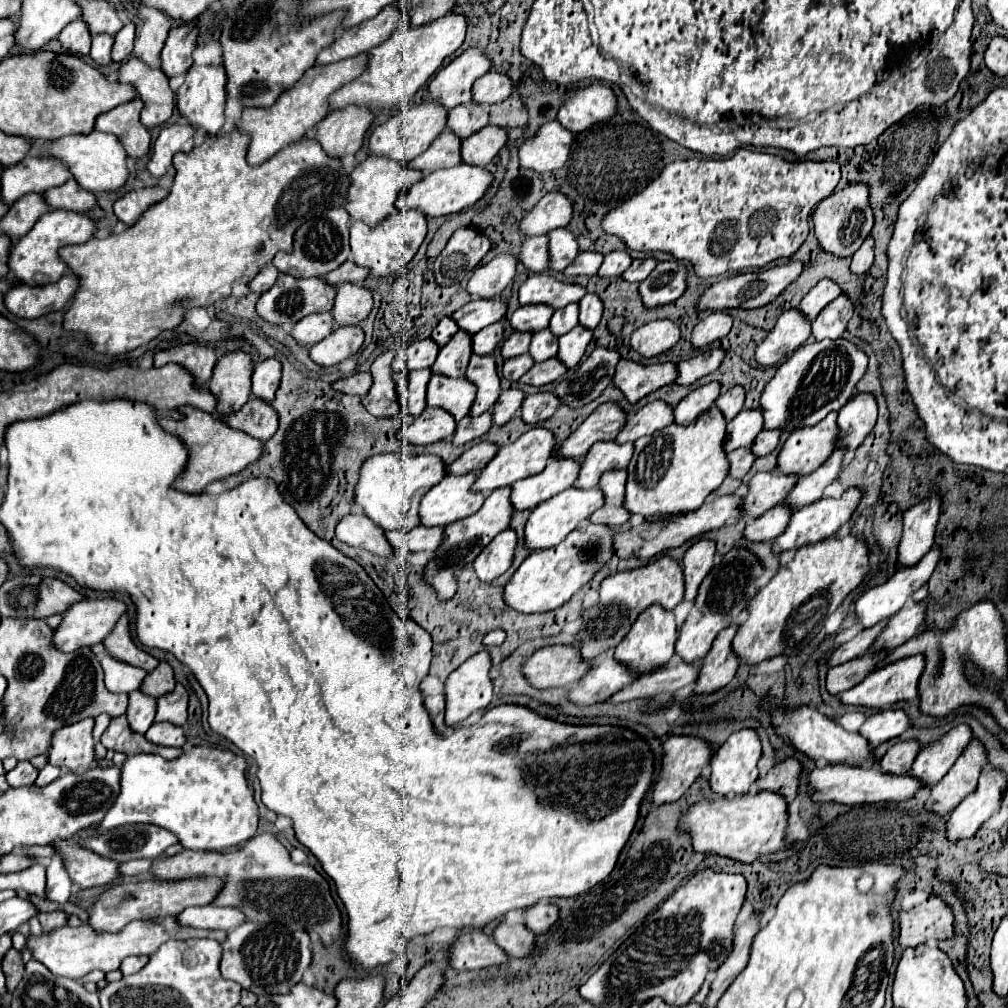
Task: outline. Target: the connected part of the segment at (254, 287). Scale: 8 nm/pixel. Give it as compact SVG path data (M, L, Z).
M267 263L267 265L257 273L257 277L249 283L251 291L257 291L257 293L269 291L269 289L273 287L273 283L277 281L277 275L279 275L277 267L273 267L273 263Z

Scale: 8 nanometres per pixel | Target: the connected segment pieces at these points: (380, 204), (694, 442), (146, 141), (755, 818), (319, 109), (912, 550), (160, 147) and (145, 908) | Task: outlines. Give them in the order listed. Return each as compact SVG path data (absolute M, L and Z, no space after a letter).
M369 155L363 163L355 167L355 171L349 177L351 177L351 189L345 209L349 211L353 221L365 221L367 225L377 225L383 217L395 213L397 197L411 185L415 185L423 177L423 171L411 169L409 165L399 165L397 161L381 155Z
M717 405L701 413L693 423L671 423L653 435L635 441L635 453L629 461L629 479L625 507L645 519L655 515L675 515L695 511L705 497L715 491L729 475L729 459L725 451L727 421Z
M133 99L125 105L119 105L107 113L99 115L95 129L117 135L123 141L127 155L131 155L135 159L145 157L151 149L151 135L149 135L147 127L139 121L141 111L143 111L143 101Z
M773 791L743 793L735 797L715 797L695 803L681 819L681 829L691 831L693 849L699 853L717 853L737 859L741 863L753 863L761 855L771 855L789 849L785 839L789 827L789 809L783 795Z
M367 53L357 55L353 59L341 59L341 61L329 63L329 65L317 65L317 67L311 67L309 71L305 71L305 75L297 81L297 85L293 85L289 91L285 91L273 107L267 107L267 109L247 107L243 111L243 117L237 123L237 127L251 135L251 145L247 151L249 163L259 165L259 163L271 159L281 147L297 141L309 129L313 129L317 123L321 123L321 119L325 119L325 115L329 115L329 111L331 111L329 109L329 97L339 87L357 79L363 71L367 71L367 67L369 67L369 55Z
M931 491L931 495L903 513L903 537L899 543L899 565L917 563L931 547L941 513L941 493Z
M177 121L165 127L153 145L153 155L147 163L147 169L155 177L165 175L167 169L171 167L173 155L177 151L189 151L193 145L195 145L195 129L191 127L191 123Z
M189 877L189 879L175 879L175 881L143 881L143 883L129 883L117 885L103 893L99 901L93 903L89 911L89 925L97 931L119 931L133 919L155 919L165 915L179 915L185 907L191 905L209 905L225 887L223 879L217 877Z

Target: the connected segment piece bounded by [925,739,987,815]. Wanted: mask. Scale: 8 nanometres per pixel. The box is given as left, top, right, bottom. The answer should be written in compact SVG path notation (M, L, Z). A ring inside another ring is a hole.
M973 739L973 743L969 743L969 747L961 753L961 759L957 759L957 763L949 769L949 775L945 775L941 783L931 787L925 807L929 811L935 811L937 815L953 811L977 787L979 773L985 765L985 745L981 743L981 739Z

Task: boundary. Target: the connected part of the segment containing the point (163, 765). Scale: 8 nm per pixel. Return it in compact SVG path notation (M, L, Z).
M191 747L187 753L183 753L173 761L165 761L161 755L145 755L145 753L129 757L121 771L121 795L99 823L99 829L101 833L105 833L119 825L155 823L179 835L179 841L185 849L221 851L249 841L257 831L257 821L259 811L253 801L253 791L249 789L249 783L245 779L243 757L213 747Z

